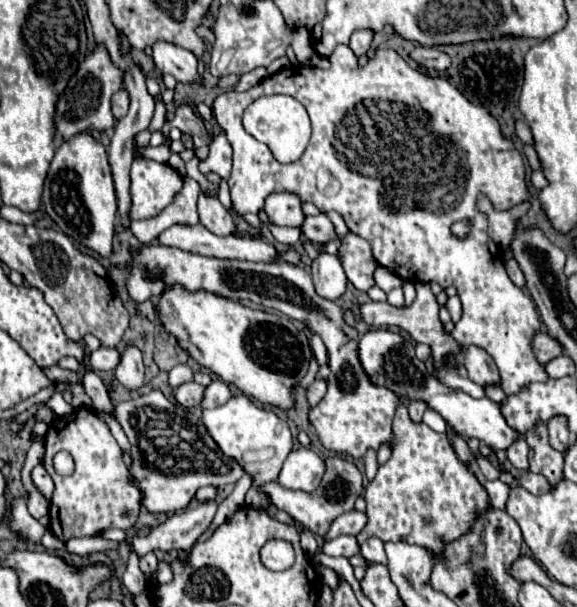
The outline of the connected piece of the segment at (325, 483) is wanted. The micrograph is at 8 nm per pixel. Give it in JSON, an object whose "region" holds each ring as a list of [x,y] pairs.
{"region":[[[333,456],[333,458],[327,458],[325,464],[327,464],[327,472],[325,472],[323,480],[321,480],[319,488],[313,490],[313,492],[287,490],[287,488],[281,488],[277,482],[271,482],[271,484],[263,486],[263,492],[267,492],[273,506],[287,512],[289,516],[293,516],[305,528],[309,528],[313,534],[319,534],[319,536],[327,534],[327,528],[331,526],[331,522],[337,516],[341,516],[343,512],[353,510],[353,504],[355,504],[357,496],[361,496],[361,492],[363,492],[363,476],[361,476],[361,472],[357,470],[357,466],[351,460]]]}

